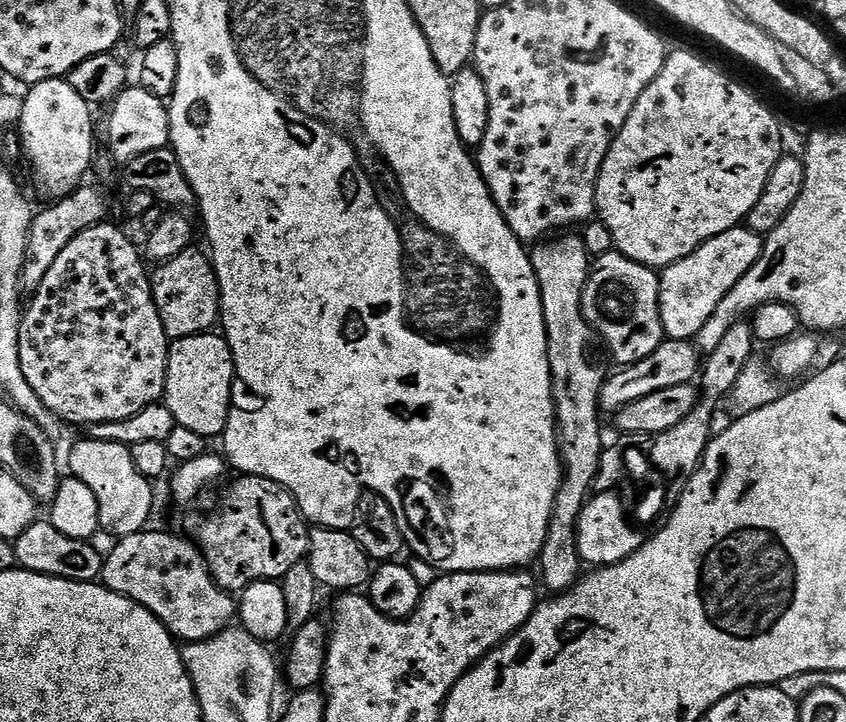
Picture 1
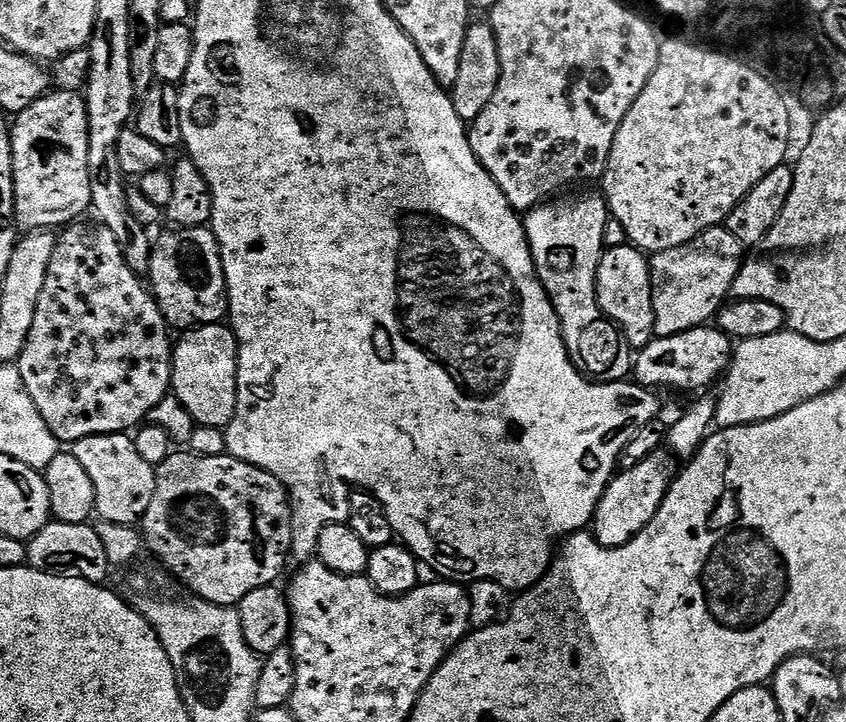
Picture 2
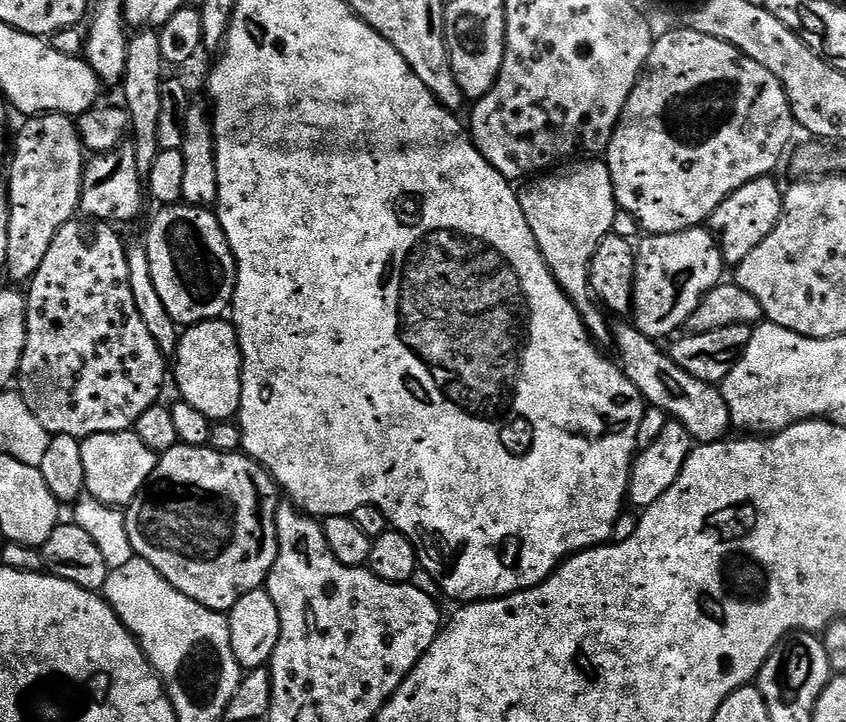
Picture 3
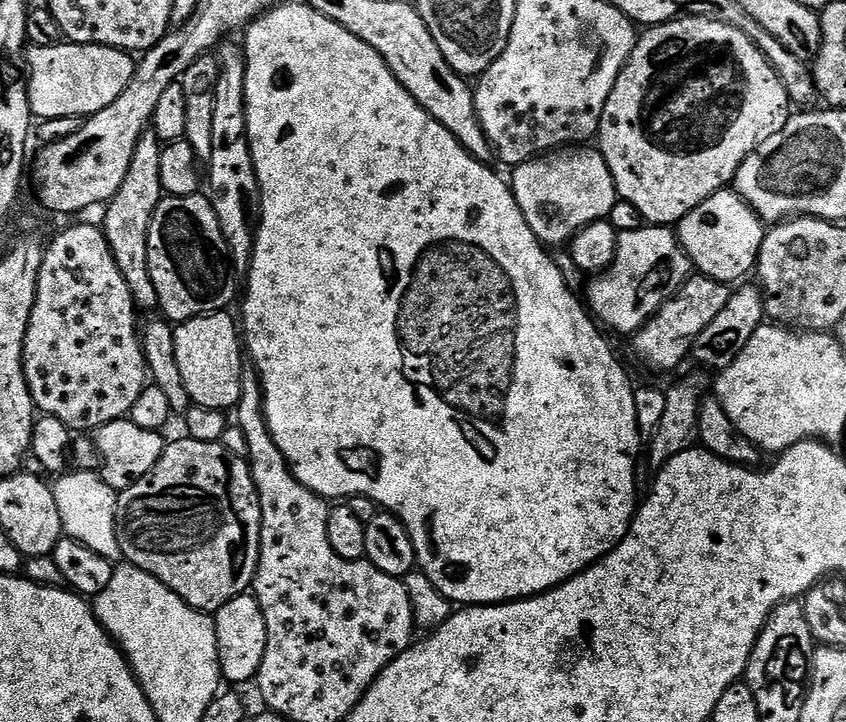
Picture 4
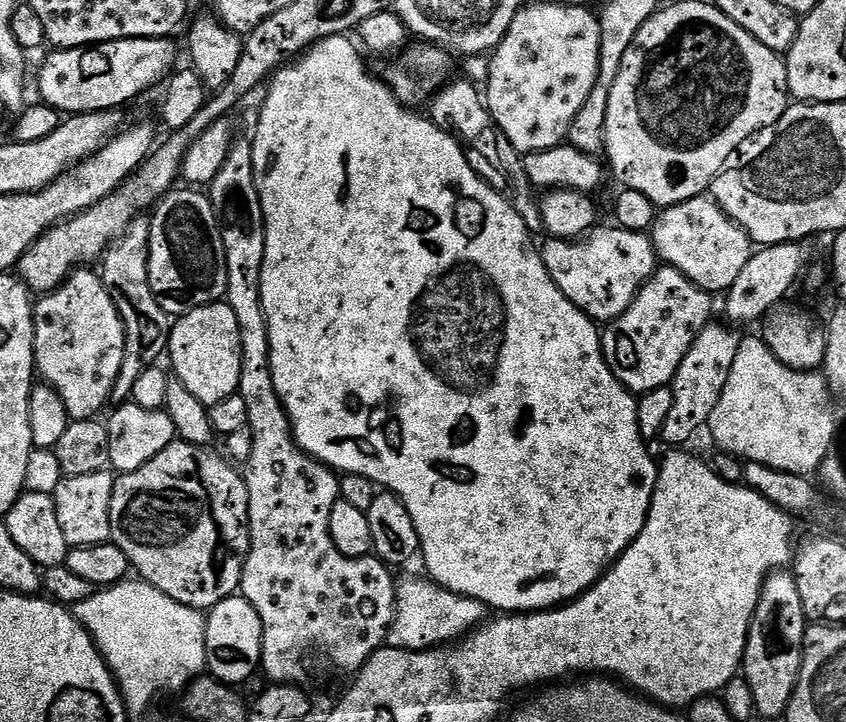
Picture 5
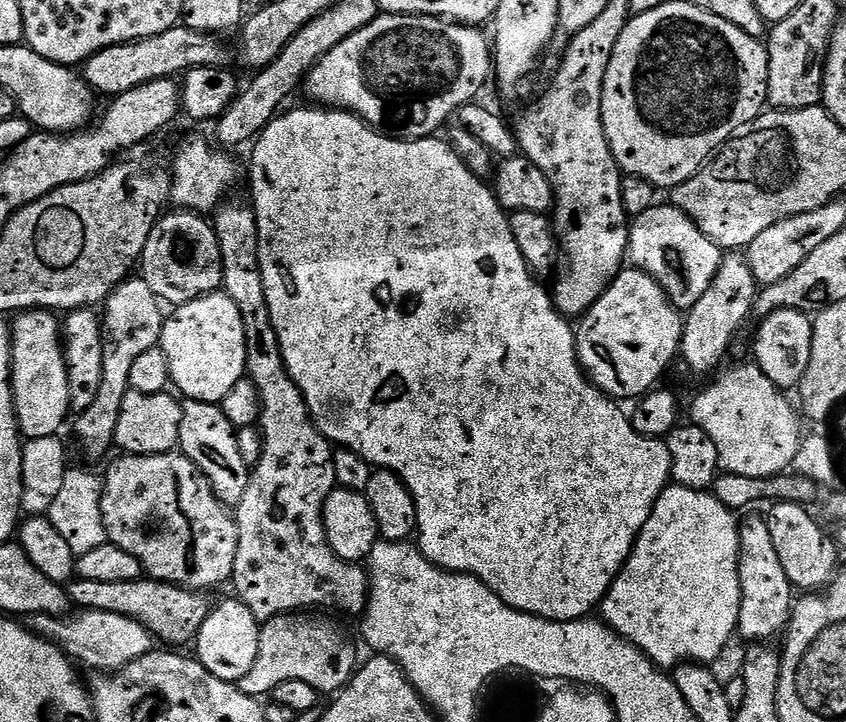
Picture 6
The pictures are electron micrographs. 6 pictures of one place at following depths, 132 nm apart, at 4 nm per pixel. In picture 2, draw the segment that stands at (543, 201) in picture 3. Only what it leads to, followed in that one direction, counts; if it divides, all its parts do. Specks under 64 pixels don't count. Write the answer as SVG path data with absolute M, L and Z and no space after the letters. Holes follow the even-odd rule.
M588 192L585 196L568 196L565 200L552 198L543 204L536 205L523 217L524 233L532 251L532 261L536 267L536 277L542 282L554 310L558 314L558 322L562 336L566 342L566 350L572 359L572 365L588 377L589 380L605 384L615 380L628 380L634 372L634 350L628 345L628 338L621 332L617 324L605 316L598 302L596 275L600 259L604 257L604 235L606 222L610 219L608 203L603 195Z

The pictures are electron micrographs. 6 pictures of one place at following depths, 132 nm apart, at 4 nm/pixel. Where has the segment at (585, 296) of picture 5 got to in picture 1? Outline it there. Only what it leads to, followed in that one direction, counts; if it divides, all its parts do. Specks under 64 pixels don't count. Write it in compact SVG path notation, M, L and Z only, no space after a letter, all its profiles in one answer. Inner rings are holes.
M747 226L731 228L726 234L710 238L694 254L674 262L659 273L660 278L660 313L664 335L669 340L692 340L706 326L710 314L718 310L718 304L758 262L764 249L765 237L752 232Z

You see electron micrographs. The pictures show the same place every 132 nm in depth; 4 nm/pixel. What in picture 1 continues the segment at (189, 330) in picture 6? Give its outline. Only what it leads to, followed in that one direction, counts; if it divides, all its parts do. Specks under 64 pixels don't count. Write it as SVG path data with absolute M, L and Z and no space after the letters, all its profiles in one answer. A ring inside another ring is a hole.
M215 331L199 332L197 336L187 336L181 340L171 341L168 349L168 365L166 366L166 386L162 403L174 414L177 424L186 426L186 430L194 430L194 434L202 434L205 438L223 437L224 427L232 409L232 385L236 383L236 367L228 341Z

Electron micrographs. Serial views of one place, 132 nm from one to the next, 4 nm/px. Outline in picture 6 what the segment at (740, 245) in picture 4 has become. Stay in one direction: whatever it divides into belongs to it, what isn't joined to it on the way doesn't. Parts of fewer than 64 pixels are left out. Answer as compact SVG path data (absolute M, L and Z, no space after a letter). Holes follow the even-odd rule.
M660 202L631 221L626 256L631 267L650 274L650 278L662 286L675 308L687 310L698 302L698 298L702 298L702 294L706 294L710 282L714 282L722 250L713 240L706 238L706 234L702 234L702 230L681 208L671 202Z

